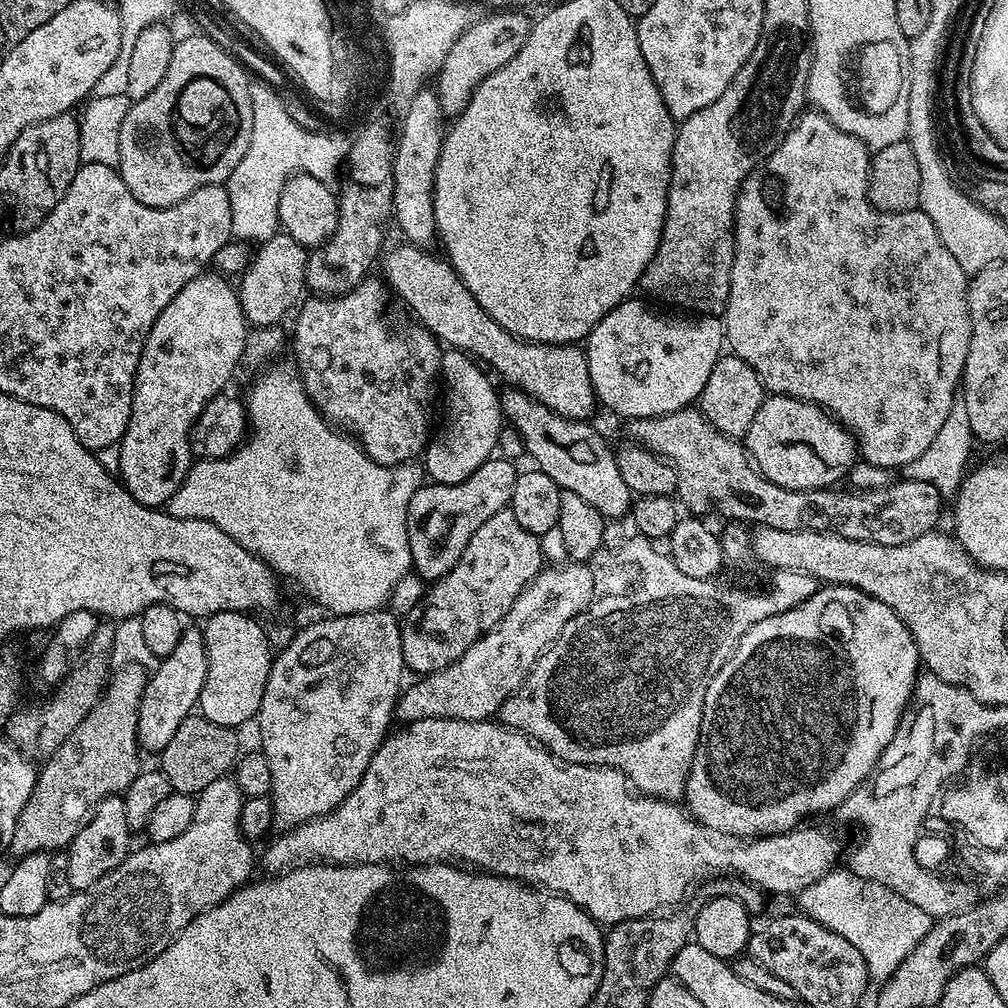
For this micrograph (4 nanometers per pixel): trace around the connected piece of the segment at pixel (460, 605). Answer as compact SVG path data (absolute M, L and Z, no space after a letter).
M511 507L498 510L466 542L466 550L462 550L462 558L453 568L443 576L442 579L435 581L421 596L420 601L407 612L403 617L400 637L402 638L402 654L404 655L404 667L416 671L416 674L427 674L437 672L440 668L450 666L478 638L482 638L490 629L508 613L510 606L522 594L522 590L528 583L535 578L542 567L542 553L540 551L540 537L530 534L530 530L524 529L514 518Z

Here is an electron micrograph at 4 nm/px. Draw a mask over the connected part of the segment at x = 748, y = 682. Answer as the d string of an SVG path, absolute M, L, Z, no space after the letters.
M830 584L817 588L820 589L804 601L801 599L770 618L755 621L750 630L742 634L722 670L718 670L718 674L714 674L714 678L708 683L700 723L700 741L692 759L692 769L688 771L683 799L688 800L687 811L696 817L696 823L704 825L709 833L721 832L724 836L736 836L732 838L763 838L790 832L801 822L807 821L804 820L807 816L816 816L819 812L828 812L831 808L838 807L864 779L865 783L877 771L876 763L879 762L880 755L887 753L897 739L900 719L912 699L916 677L922 668L916 639L894 609L878 602L878 598L848 584Z

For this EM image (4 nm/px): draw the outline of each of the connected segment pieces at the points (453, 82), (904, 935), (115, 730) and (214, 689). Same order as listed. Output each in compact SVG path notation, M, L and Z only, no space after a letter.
M496 10L491 14L493 16L481 15L475 24L466 29L462 38L458 38L454 46L450 46L439 72L435 73L434 91L445 117L459 116L470 102L476 87L490 78L494 70L502 70L502 66L506 66L506 62L510 62L510 58L514 58L514 54L518 54L518 50L526 42L530 20L524 17L523 11Z
M844 866L818 878L809 888L804 889L802 899L803 915L846 938L846 942L850 942L850 946L862 954L868 975L876 982L892 977L906 954L910 954L910 950L914 950L914 946L926 938L934 923L933 917L927 916L906 898L882 886L879 879L869 878Z
M122 665L109 675L108 684L104 687L104 693L100 700L82 718L78 730L58 746L53 756L43 761L42 767L36 773L36 785L26 798L26 806L22 806L22 814L18 818L18 830L14 830L14 838L10 849L13 857L19 858L31 852L47 852L49 854L67 849L76 837L81 824L88 819L93 808L108 796L122 794L134 782L134 778L142 771L140 756L142 749L137 739L138 710L142 702L142 694L148 685L149 673L140 665Z
M215 612L202 624L208 669L198 712L210 722L218 722L218 726L233 730L239 729L239 724L247 720L257 719L274 659L269 633L252 618L247 612Z

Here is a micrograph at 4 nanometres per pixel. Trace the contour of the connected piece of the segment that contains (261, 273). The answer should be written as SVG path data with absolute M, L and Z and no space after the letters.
M287 234L271 236L257 248L260 249L256 252L256 261L245 270L244 277L241 278L240 284L238 283L240 305L244 311L244 319L249 325L279 325L280 319L288 311L291 313L301 297L305 295L303 294L306 292L304 279L306 266L310 262L310 252Z

